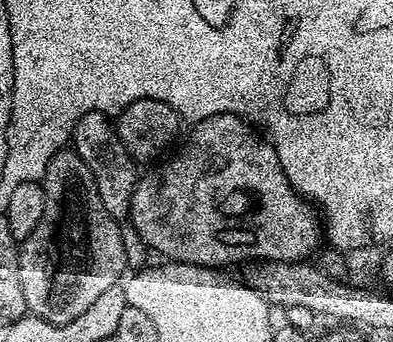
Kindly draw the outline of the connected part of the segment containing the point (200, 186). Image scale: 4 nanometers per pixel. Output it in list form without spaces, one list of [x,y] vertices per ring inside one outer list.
[[[211,113],[211,115],[209,115],[209,117],[207,117],[206,119],[202,119],[201,121],[195,122],[195,124],[193,124],[189,129],[192,130],[189,131],[188,138],[186,138],[184,141],[184,146],[182,146],[181,149],[178,150],[177,153],[174,154],[173,157],[165,163],[165,165],[157,164],[155,167],[152,167],[157,167],[157,169],[150,170],[149,173],[145,175],[145,177],[143,174],[143,176],[141,176],[136,182],[136,190],[134,191],[134,195],[132,196],[132,202],[130,203],[130,207],[128,208],[127,220],[129,222],[132,221],[133,227],[136,228],[137,235],[140,236],[141,239],[144,240],[145,243],[148,244],[154,252],[161,253],[161,255],[164,256],[161,258],[171,259],[173,262],[179,263],[181,265],[202,265],[205,267],[221,267],[220,265],[236,265],[239,263],[239,261],[244,261],[243,263],[256,263],[262,261],[307,262],[309,258],[311,258],[308,256],[310,256],[312,252],[314,252],[313,254],[317,252],[316,244],[319,243],[320,237],[322,241],[322,221],[321,218],[318,216],[317,210],[313,208],[313,206],[309,204],[309,202],[305,200],[305,198],[301,197],[300,194],[297,193],[295,189],[293,189],[291,183],[288,182],[288,180],[286,179],[286,175],[282,171],[282,163],[278,163],[278,155],[274,151],[272,142],[261,136],[261,134],[257,132],[257,130],[253,128],[253,126],[249,124],[249,122],[245,121],[244,118],[237,117],[234,113]]]

